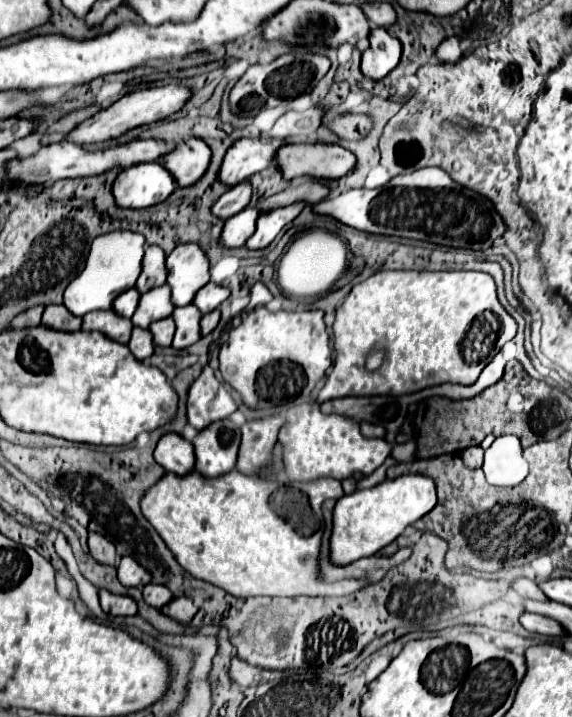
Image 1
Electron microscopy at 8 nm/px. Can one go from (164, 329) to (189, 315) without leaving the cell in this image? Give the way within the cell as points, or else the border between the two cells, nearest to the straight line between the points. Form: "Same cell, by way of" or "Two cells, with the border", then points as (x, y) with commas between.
Two cells, with the border (171, 317), (173, 317), (176, 325), (176, 331), (174, 334), (172, 346)

